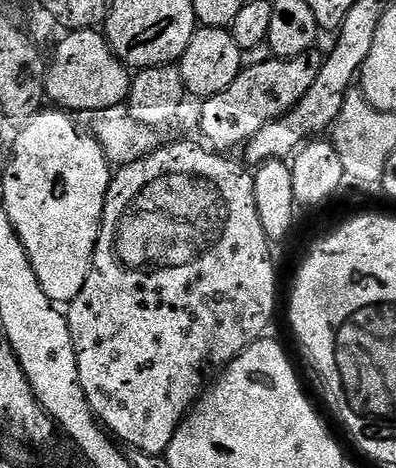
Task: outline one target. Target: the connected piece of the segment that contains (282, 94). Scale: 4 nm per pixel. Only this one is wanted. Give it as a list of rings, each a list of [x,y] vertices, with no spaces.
[[[313,52],[295,57],[274,57],[270,61],[258,61],[255,65],[247,64],[220,95],[212,95],[201,102],[202,110],[198,113],[198,129],[202,132],[201,140],[215,151],[241,150],[247,141],[251,141],[256,131],[264,131],[268,123],[280,119],[304,95],[308,87],[316,83],[320,75],[320,64],[314,61]]]

